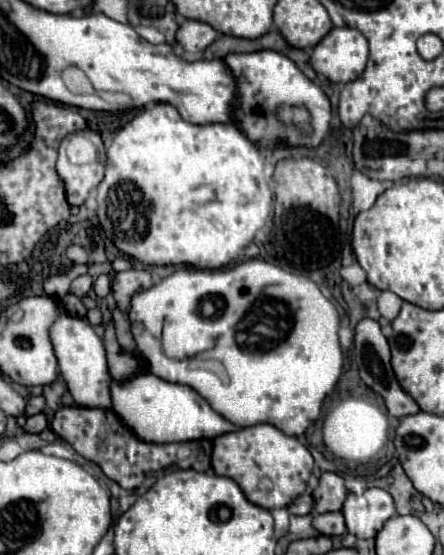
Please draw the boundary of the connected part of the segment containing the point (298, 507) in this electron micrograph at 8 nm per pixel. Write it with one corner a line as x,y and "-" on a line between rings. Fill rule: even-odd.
308,490
308,492
304,492
302,496
298,496
298,498
288,506
288,512
290,512
290,514
304,516
304,514
310,514
312,508
314,508
314,498
312,498
312,494
310,494
310,490

